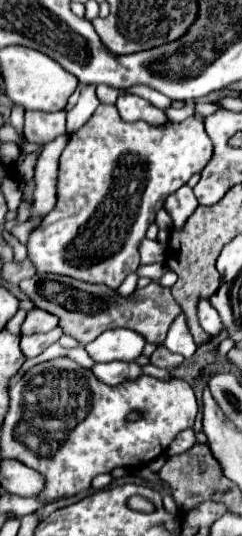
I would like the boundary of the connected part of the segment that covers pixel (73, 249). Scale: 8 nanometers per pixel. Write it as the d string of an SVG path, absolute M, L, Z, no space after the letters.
M100 103L94 115L76 133L70 133L68 145L60 157L58 203L44 217L42 225L32 231L26 245L36 271L68 275L86 283L104 283L118 289L126 275L138 269L138 243L144 239L148 225L156 219L166 197L186 185L194 173L200 173L210 159L212 141L203 121L194 116L181 123L168 122L163 126L151 126L142 120L126 123L114 105Z

